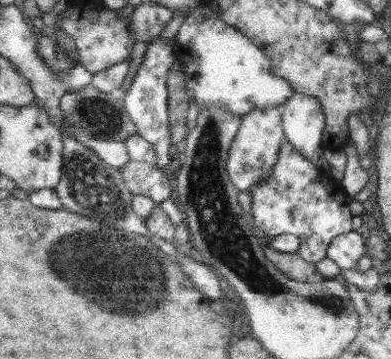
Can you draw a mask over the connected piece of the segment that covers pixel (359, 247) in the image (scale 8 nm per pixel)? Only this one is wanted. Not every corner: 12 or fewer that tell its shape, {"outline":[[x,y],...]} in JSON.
{"outline":[[359,231],[336,235],[327,255],[340,269],[354,269],[367,253]]}

